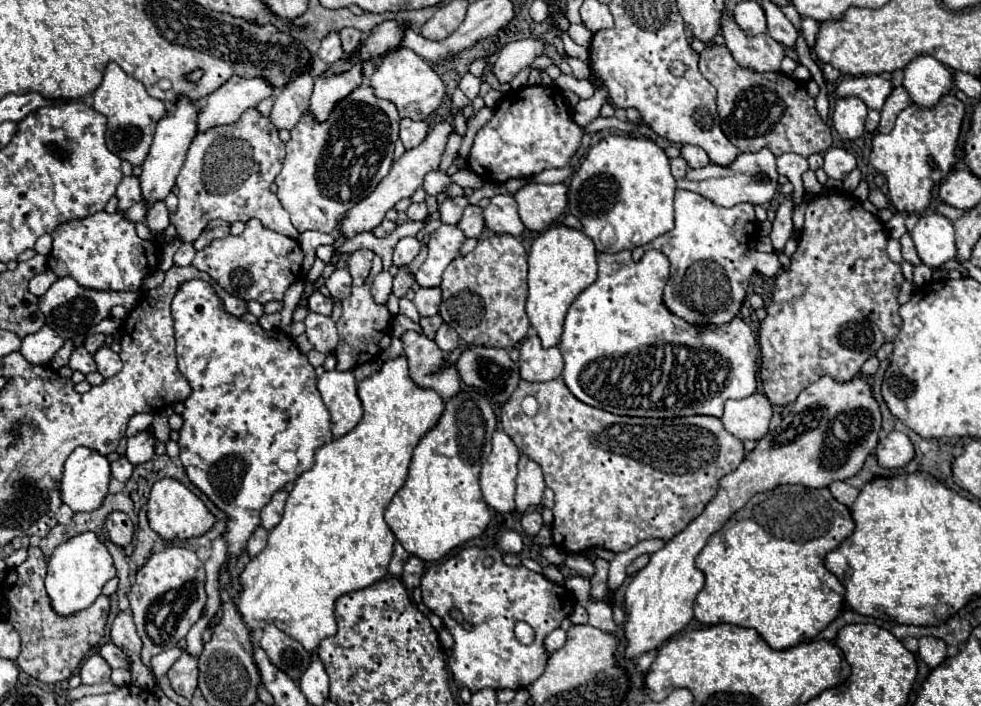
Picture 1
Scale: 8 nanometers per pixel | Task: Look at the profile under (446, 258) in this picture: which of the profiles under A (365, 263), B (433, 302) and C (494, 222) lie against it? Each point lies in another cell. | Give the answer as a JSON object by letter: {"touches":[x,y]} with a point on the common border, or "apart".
{"A":"apart","B":{"touches":[430,286]},"C":"apart"}

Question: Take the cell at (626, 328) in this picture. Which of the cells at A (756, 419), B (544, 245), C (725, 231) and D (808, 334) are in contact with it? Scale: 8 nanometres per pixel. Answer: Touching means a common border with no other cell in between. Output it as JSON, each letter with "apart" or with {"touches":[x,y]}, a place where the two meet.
{"A":{"touches":[735,399]},"B":{"touches":[577,296]},"C":{"touches":[687,320]},"D":{"touches":[758,364]}}

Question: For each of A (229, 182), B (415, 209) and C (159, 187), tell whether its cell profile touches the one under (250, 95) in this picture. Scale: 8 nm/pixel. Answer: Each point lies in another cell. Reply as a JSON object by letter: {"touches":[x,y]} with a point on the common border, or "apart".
{"A":{"touches":[227,124]},"B":"apart","C":{"touches":[195,119]}}

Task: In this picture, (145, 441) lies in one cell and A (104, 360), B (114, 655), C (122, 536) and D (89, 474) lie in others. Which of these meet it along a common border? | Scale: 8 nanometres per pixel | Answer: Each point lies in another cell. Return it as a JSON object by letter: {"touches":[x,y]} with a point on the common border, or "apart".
{"A":"apart","B":"apart","C":"apart","D":"apart"}

